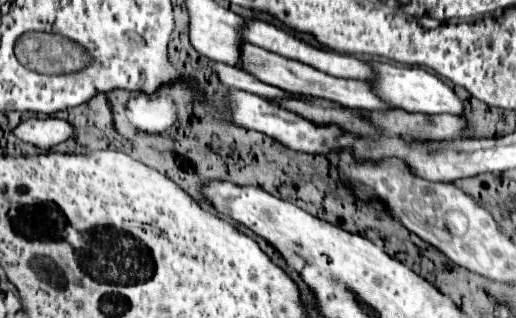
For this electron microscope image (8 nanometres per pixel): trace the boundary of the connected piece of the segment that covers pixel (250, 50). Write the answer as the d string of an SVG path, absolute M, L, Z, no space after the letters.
M244 44L242 48L242 66L246 72L254 74L258 80L282 88L286 92L292 94L304 94L304 96L322 96L326 100L336 100L336 104L344 104L348 108L356 108L356 110L390 110L388 104L384 104L370 88L366 82L362 80L352 80L352 78L336 78L336 76L328 76L324 72L318 72L306 64L300 64L296 60L288 60L284 56L278 56L274 52L268 52L264 48L252 46L252 44Z

